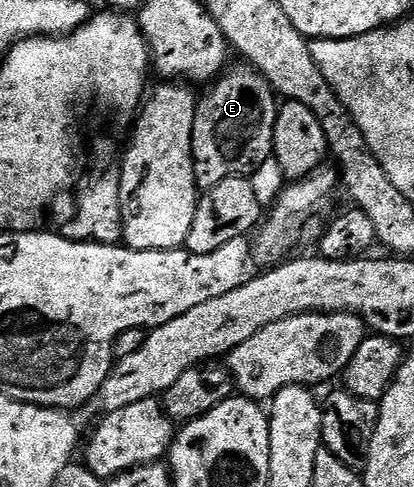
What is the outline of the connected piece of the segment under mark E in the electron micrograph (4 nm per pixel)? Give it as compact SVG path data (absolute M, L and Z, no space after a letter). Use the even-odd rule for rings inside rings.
M247 63L239 64L236 66L233 64L227 71L221 73L207 90L209 93L205 97L201 96L196 102L194 131L192 132L192 162L196 188L200 191L222 183L222 179L251 175L256 172L259 165L266 163L268 157L273 156L274 131L272 128L276 125L278 94L257 69Z

